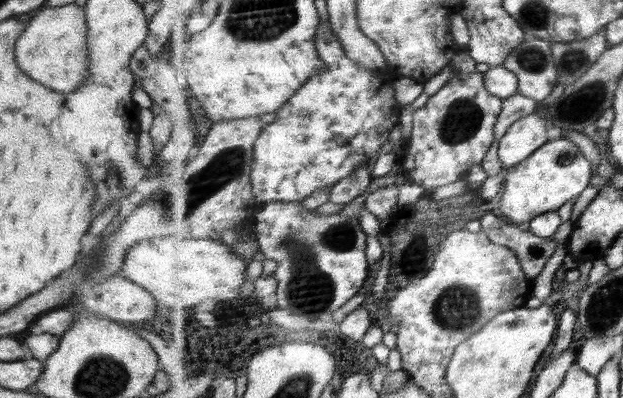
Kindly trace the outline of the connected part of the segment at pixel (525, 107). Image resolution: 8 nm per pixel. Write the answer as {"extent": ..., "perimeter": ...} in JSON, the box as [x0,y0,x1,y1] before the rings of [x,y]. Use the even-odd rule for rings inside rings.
{"extent":[496,92,541,141],"perimeter":[[[521,92],[506,98],[503,112],[496,126],[496,139],[500,141],[519,120],[539,112],[537,104],[541,104],[540,101],[529,98]]]}

